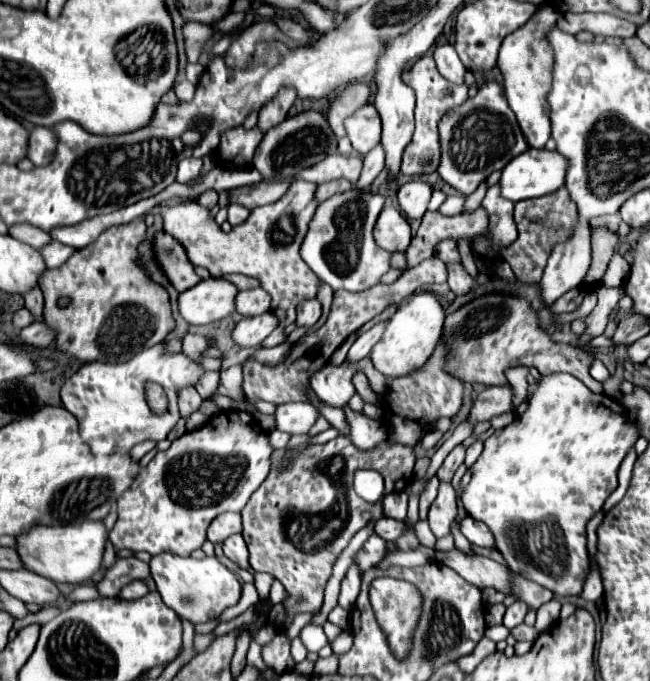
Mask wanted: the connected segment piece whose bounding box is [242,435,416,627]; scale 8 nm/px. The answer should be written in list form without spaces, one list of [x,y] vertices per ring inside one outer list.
[[[344,435],[324,443],[324,445],[312,445],[308,447],[290,469],[278,471],[272,467],[270,475],[266,477],[264,485],[252,493],[248,505],[242,509],[242,521],[244,521],[244,539],[248,543],[250,551],[250,565],[254,571],[266,571],[272,573],[282,585],[288,589],[290,597],[284,601],[284,607],[288,609],[288,619],[284,623],[290,625],[294,613],[298,611],[318,611],[322,607],[324,599],[324,587],[332,575],[332,567],[338,559],[338,555],[346,549],[350,539],[372,519],[382,517],[382,505],[368,505],[360,497],[356,497],[352,489],[352,477],[358,469],[376,469],[382,473],[386,481],[386,493],[404,491],[408,483],[414,479],[414,461],[416,453],[414,449],[408,449],[406,445],[390,445],[390,441],[384,441],[380,449],[372,449],[372,453],[364,453],[362,449],[356,449],[352,441]]]

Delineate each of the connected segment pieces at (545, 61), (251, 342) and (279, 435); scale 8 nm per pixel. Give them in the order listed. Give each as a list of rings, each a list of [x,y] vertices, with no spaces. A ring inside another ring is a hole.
[[[542,3],[536,13],[522,25],[522,29],[516,29],[514,33],[506,35],[500,47],[500,55],[498,55],[498,67],[502,71],[504,77],[504,95],[506,101],[510,105],[510,109],[514,111],[518,125],[524,133],[524,139],[528,141],[530,147],[544,147],[546,141],[550,139],[550,117],[548,117],[548,89],[552,89],[552,45],[548,45],[548,29],[552,25],[556,25],[558,19],[558,11],[552,9],[552,5]]]
[[[272,311],[258,317],[246,317],[236,325],[234,341],[240,347],[260,347],[272,329],[276,329],[276,315],[272,315]]]
[[[277,429],[271,431],[269,434],[269,441],[273,449],[283,449],[287,447],[287,444],[291,436],[288,433],[279,431]]]

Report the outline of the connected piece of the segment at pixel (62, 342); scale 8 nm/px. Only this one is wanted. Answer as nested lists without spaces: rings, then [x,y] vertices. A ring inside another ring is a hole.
[[[134,219],[128,225],[110,227],[92,245],[78,249],[64,265],[44,273],[44,277],[40,279],[40,289],[46,301],[44,321],[50,329],[56,331],[54,345],[58,351],[68,353],[84,363],[122,363],[132,359],[136,353],[162,343],[168,337],[168,333],[176,327],[168,291],[162,285],[154,283],[148,271],[138,265],[138,245],[142,243],[144,235],[146,225],[140,219]],[[64,295],[70,297],[72,303],[68,307],[58,307],[58,299]]]

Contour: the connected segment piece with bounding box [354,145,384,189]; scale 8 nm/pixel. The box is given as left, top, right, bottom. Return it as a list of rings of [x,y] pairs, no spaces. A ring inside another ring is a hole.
[[[378,145],[364,157],[362,175],[354,187],[356,189],[370,189],[370,185],[374,183],[374,179],[380,175],[382,169],[384,169],[384,149],[382,149],[382,145]]]

